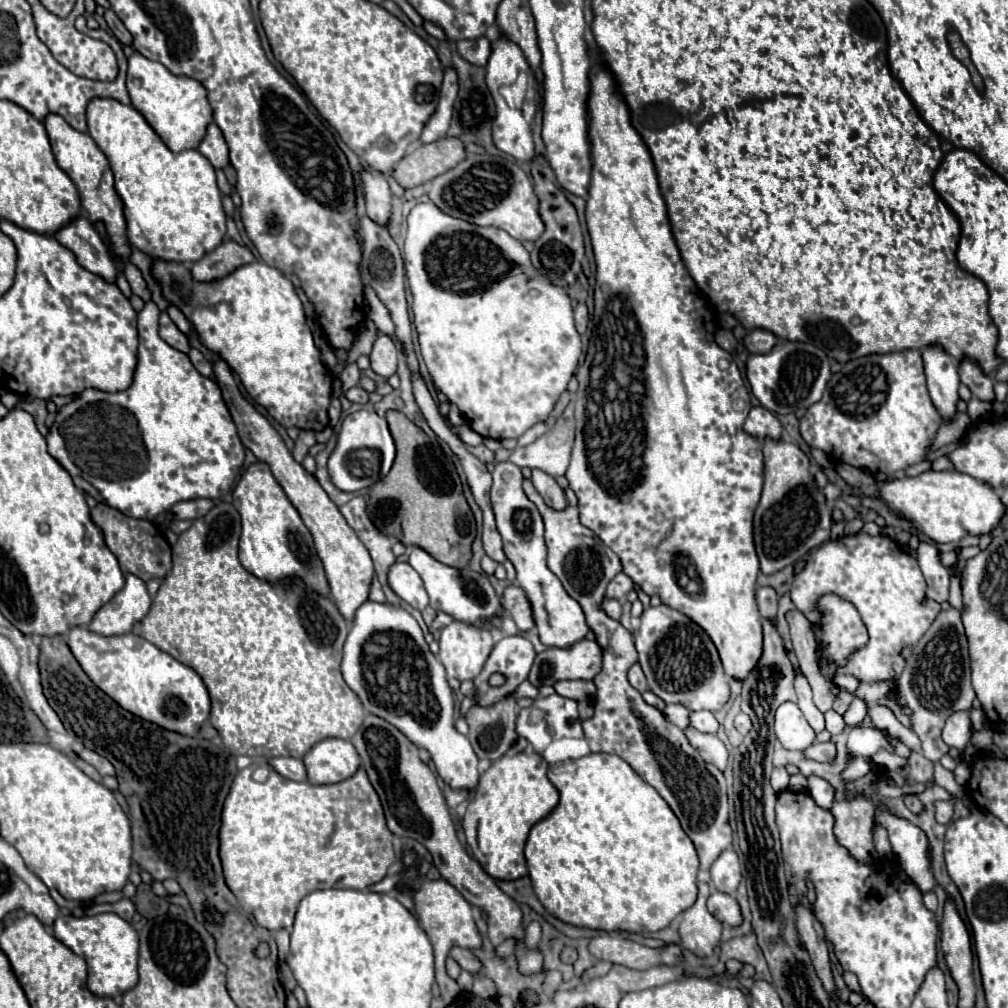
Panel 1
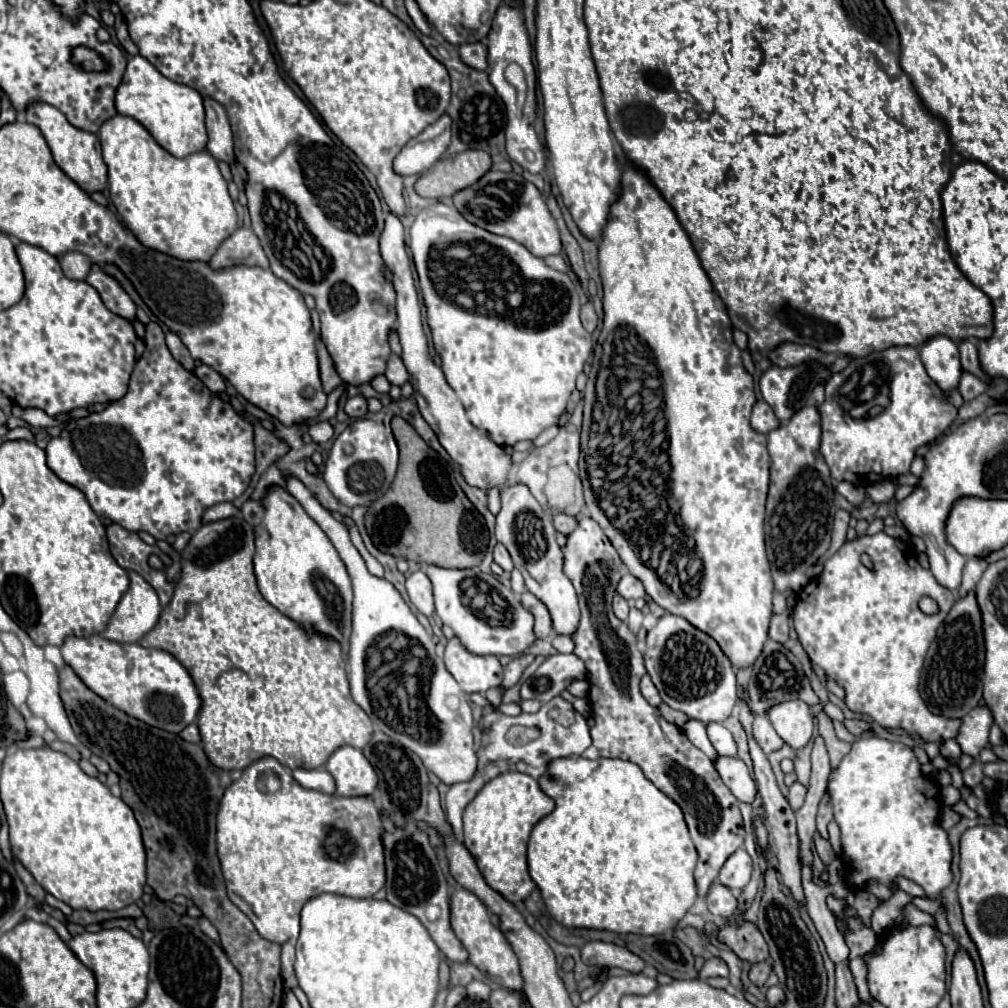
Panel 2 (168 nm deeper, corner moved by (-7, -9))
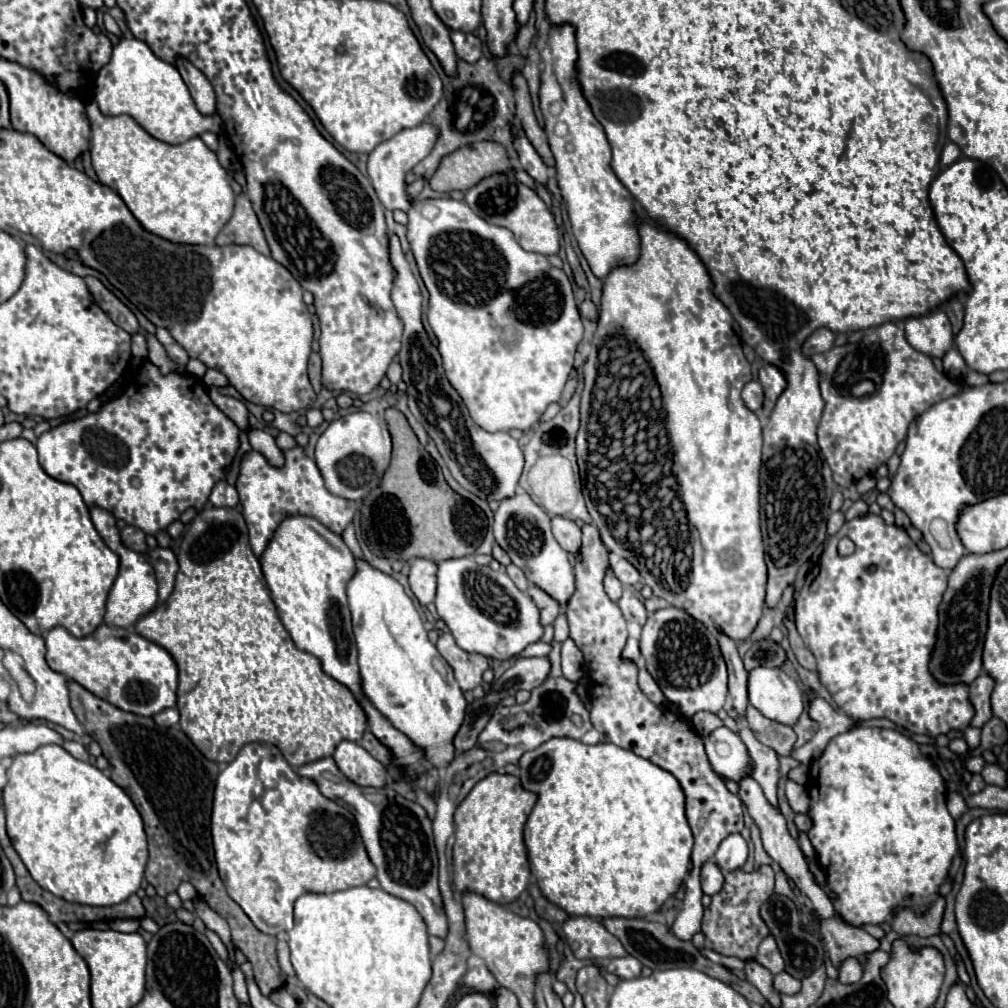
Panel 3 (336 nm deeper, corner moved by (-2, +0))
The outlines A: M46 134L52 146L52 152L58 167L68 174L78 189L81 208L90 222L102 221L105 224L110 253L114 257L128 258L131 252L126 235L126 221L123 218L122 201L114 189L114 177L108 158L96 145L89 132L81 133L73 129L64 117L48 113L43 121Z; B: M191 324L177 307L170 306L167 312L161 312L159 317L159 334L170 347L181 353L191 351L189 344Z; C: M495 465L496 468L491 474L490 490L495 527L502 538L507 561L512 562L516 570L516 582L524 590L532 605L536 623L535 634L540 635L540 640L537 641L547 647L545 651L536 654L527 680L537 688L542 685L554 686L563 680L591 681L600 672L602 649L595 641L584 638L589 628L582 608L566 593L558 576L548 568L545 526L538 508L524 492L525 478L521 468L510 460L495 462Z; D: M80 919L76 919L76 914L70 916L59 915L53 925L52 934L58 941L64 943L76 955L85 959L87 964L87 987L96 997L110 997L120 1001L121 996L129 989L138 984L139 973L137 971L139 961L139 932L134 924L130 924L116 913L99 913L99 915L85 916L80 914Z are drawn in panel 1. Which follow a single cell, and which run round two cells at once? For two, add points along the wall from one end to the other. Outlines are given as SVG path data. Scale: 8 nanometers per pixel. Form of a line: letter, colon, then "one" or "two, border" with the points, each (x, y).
A: one
B: two, border (167, 311), (167, 315), (173, 324), (188, 339)
C: two, border (583, 638), (568, 646), (549, 646), (547, 648)
D: one

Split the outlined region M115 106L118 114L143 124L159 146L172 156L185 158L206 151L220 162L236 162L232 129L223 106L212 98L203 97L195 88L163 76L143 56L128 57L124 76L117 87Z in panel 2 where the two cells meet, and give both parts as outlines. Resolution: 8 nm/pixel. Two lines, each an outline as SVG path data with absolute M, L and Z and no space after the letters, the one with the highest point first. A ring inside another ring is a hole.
M129 56L121 84L115 96L117 113L135 118L151 133L159 146L172 156L185 158L206 151L208 132L205 123L204 97L195 88L173 82L163 76L147 58Z
M204 97L204 107L208 132L206 152L220 162L235 163L234 139L225 109L209 97Z

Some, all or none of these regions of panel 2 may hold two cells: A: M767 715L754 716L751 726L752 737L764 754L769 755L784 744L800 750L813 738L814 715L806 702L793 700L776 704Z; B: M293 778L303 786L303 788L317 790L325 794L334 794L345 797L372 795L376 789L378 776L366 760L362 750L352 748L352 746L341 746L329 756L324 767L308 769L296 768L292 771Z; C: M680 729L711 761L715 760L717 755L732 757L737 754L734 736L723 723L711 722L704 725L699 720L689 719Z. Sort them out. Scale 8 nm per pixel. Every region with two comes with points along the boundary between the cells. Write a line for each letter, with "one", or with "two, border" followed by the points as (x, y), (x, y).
A: two, border (768, 717), (772, 728), (784, 743)
B: two, border (324, 767), (333, 779), (335, 792)
C: two, border (706, 725), (706, 735), (717, 754)

